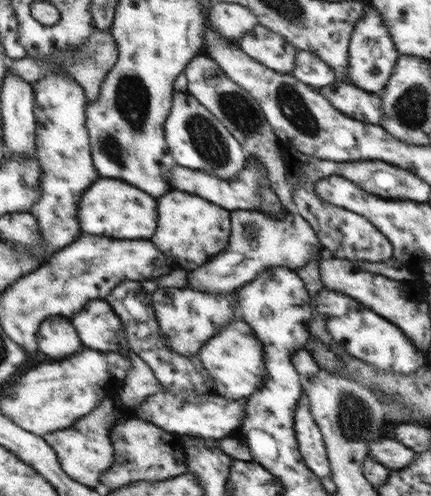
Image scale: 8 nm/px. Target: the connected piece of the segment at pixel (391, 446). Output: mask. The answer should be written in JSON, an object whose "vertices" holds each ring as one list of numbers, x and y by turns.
{"vertices":[[382,437,371,445,367,457,373,457,388,470,404,469,415,461,415,453,411,448,392,439]]}

